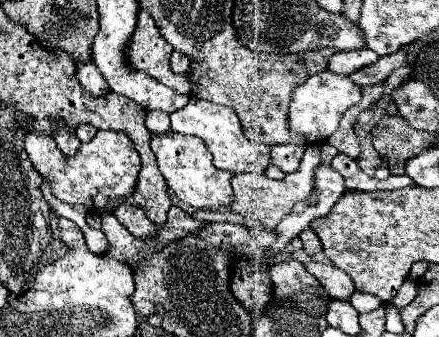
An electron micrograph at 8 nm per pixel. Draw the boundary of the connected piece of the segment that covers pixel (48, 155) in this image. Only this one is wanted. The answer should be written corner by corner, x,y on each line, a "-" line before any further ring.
98,130
90,142
80,144
80,150
72,158
66,158
60,152
50,134
32,132
26,136
26,146
28,156
34,162
34,168
40,172
40,176
43,179
52,179
52,195
64,202
80,202
92,212
102,212
112,198
132,194
130,190
134,188
134,182
140,172
140,156
132,140
124,132

